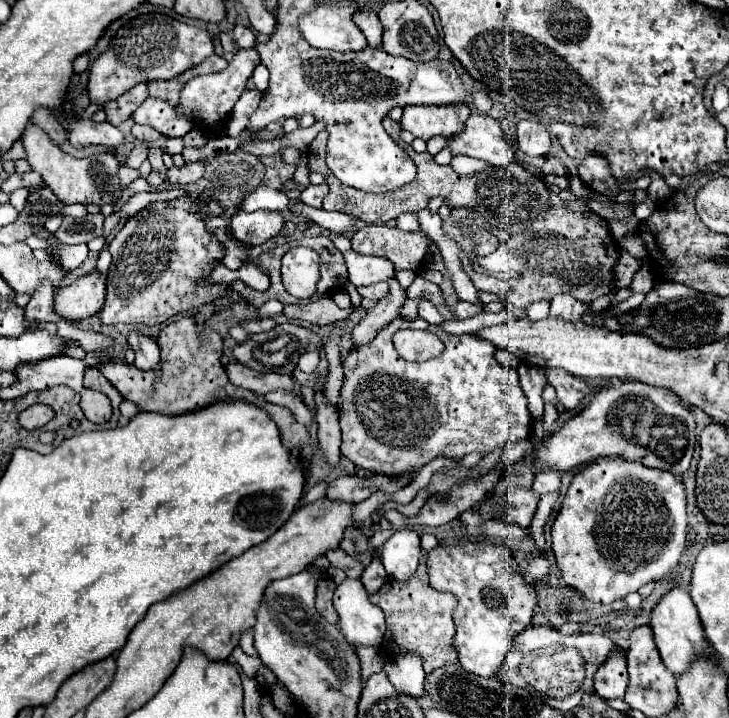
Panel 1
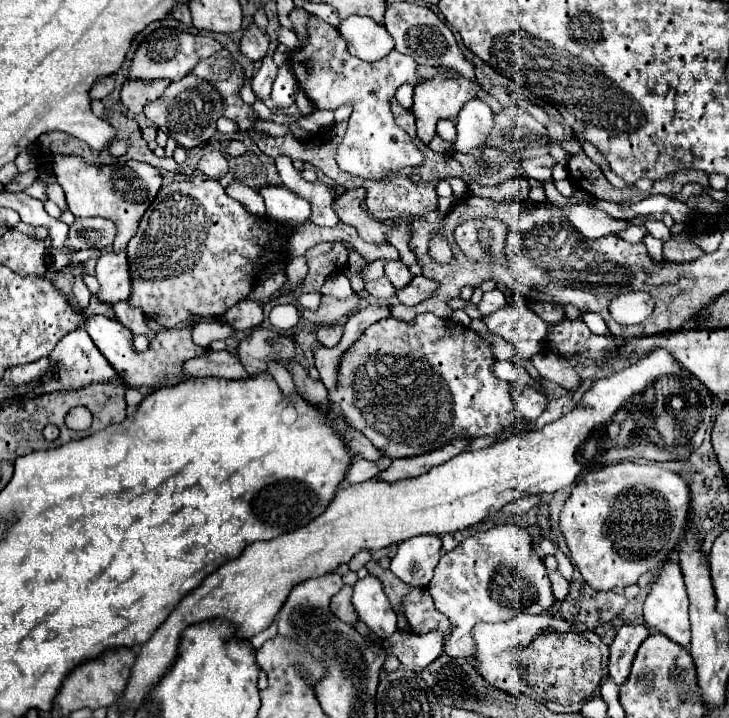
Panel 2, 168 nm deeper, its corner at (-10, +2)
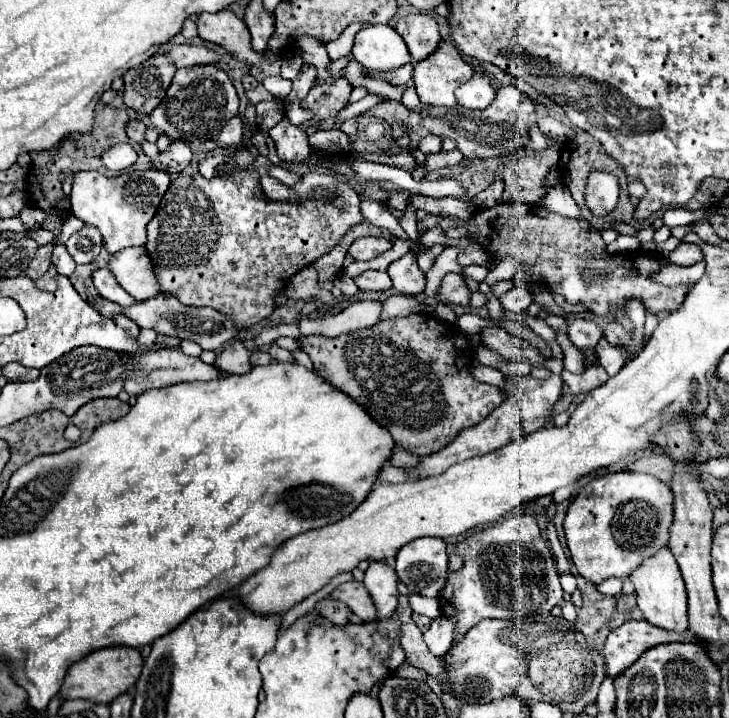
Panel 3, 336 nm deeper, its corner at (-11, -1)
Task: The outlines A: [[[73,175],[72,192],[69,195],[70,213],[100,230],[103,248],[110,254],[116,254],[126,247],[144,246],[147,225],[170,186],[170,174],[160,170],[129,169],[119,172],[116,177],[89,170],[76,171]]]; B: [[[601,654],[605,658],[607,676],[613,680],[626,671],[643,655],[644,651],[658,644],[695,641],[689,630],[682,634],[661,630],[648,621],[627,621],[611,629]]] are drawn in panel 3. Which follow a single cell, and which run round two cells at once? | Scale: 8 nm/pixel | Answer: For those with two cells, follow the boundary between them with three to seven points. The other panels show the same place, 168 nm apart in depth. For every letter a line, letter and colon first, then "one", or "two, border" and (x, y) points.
A: one
B: one

